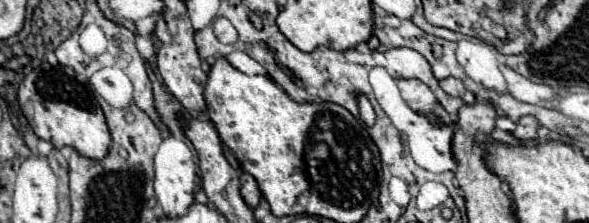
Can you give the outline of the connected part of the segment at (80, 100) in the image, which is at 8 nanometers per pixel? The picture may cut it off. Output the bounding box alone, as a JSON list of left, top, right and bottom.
[19,64,111,160]

